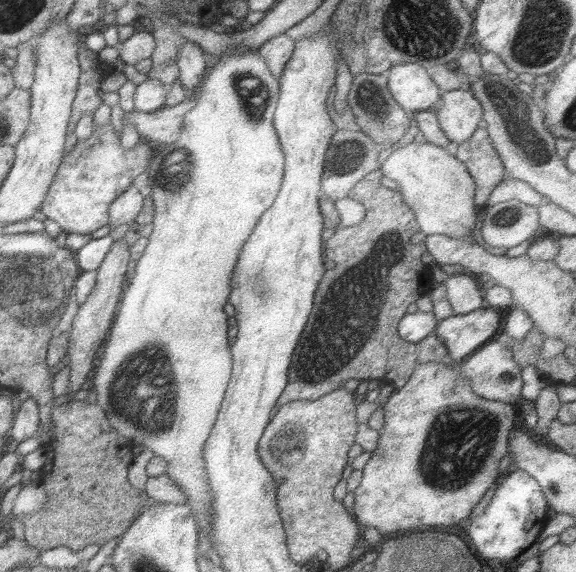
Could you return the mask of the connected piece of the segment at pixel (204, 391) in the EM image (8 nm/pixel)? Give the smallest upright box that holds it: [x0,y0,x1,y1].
[89,50,285,530]

